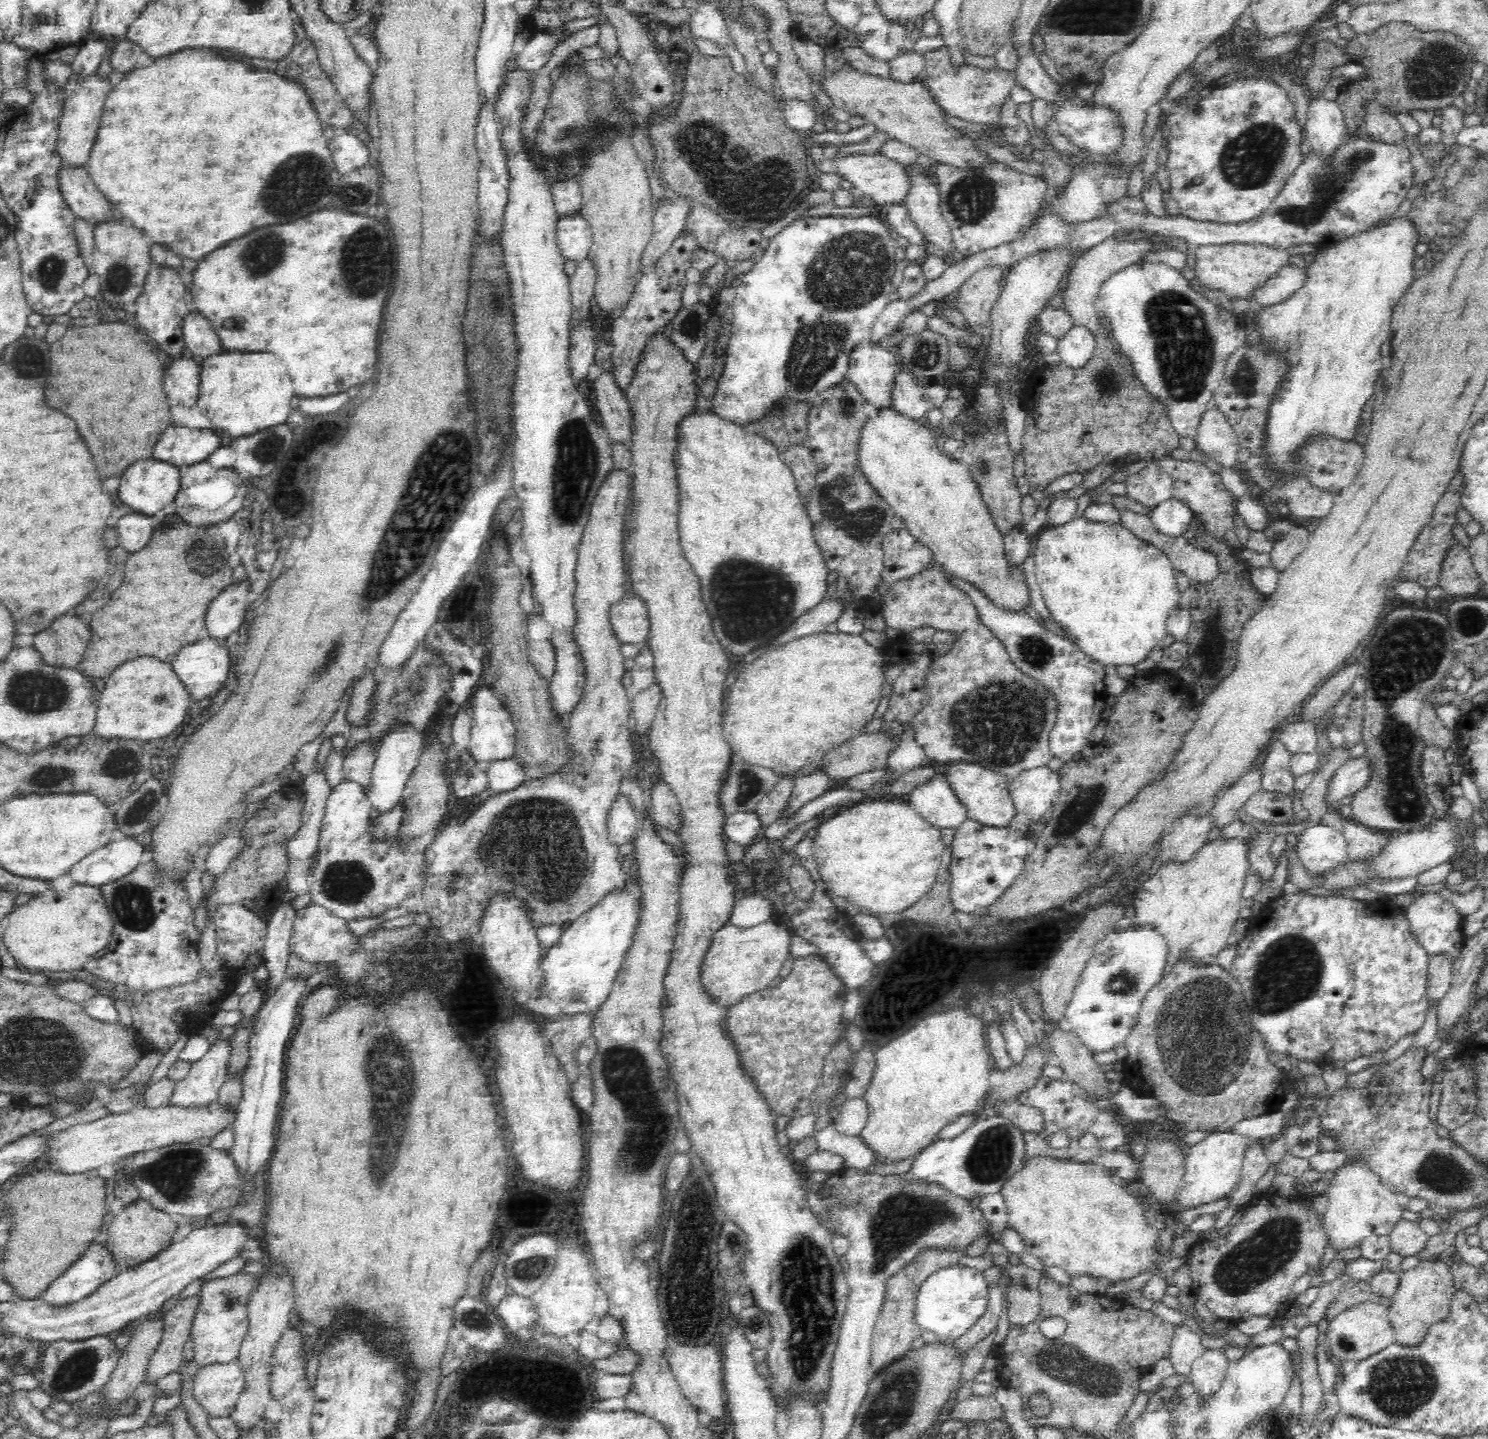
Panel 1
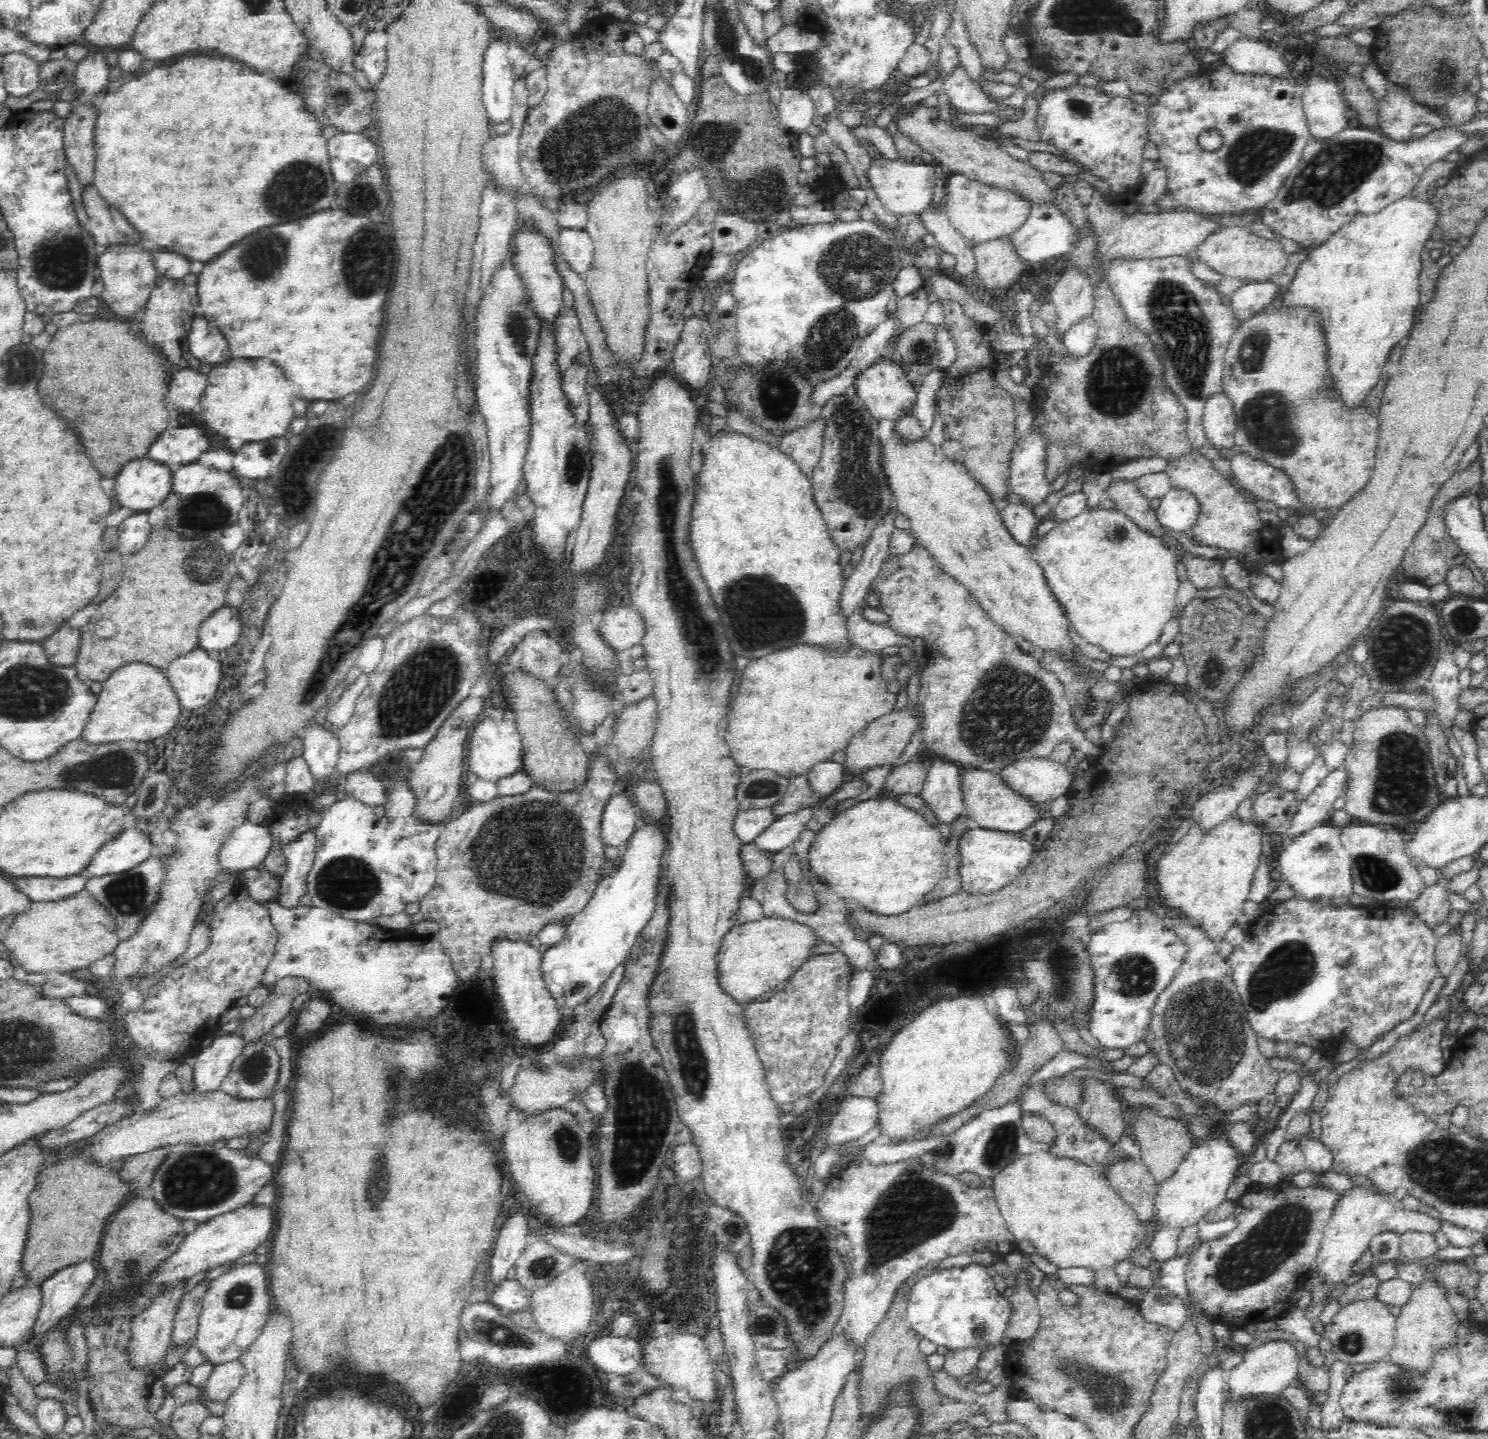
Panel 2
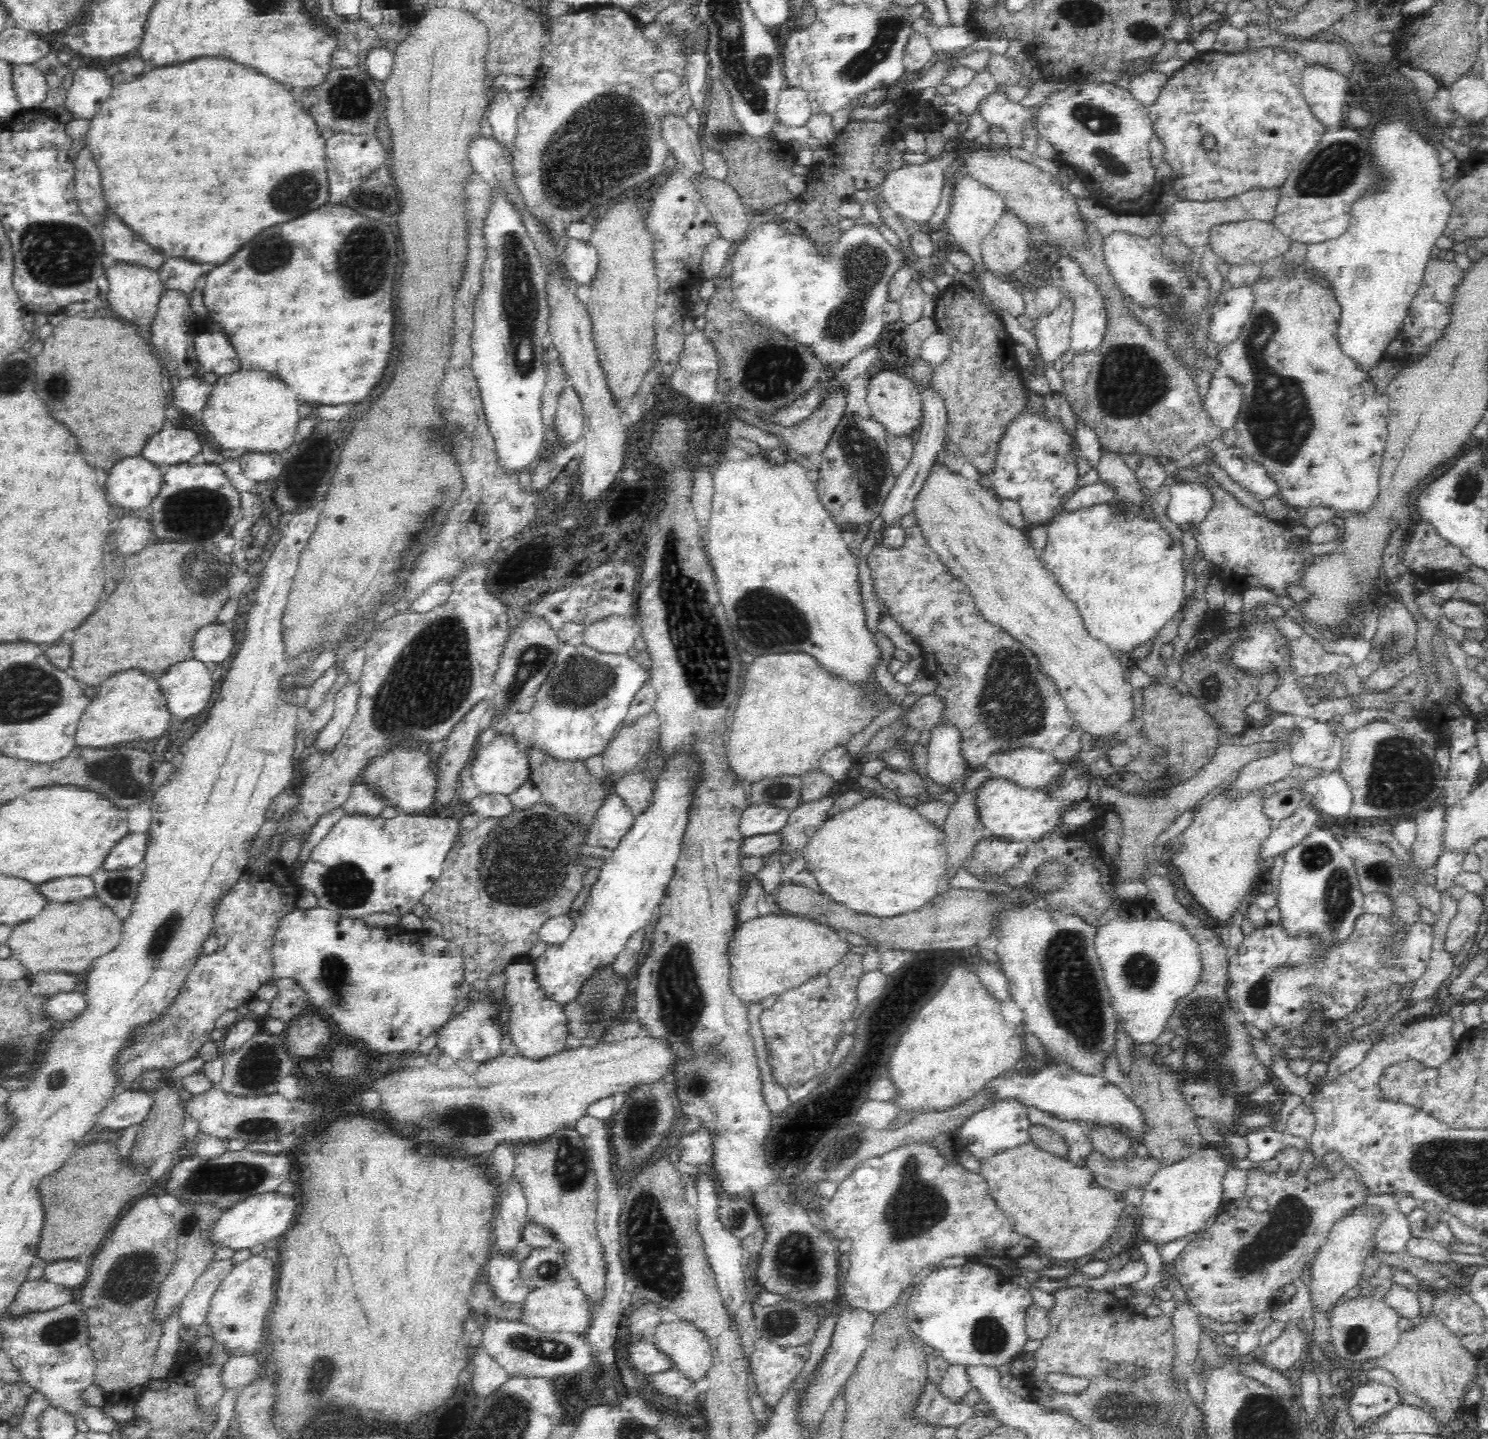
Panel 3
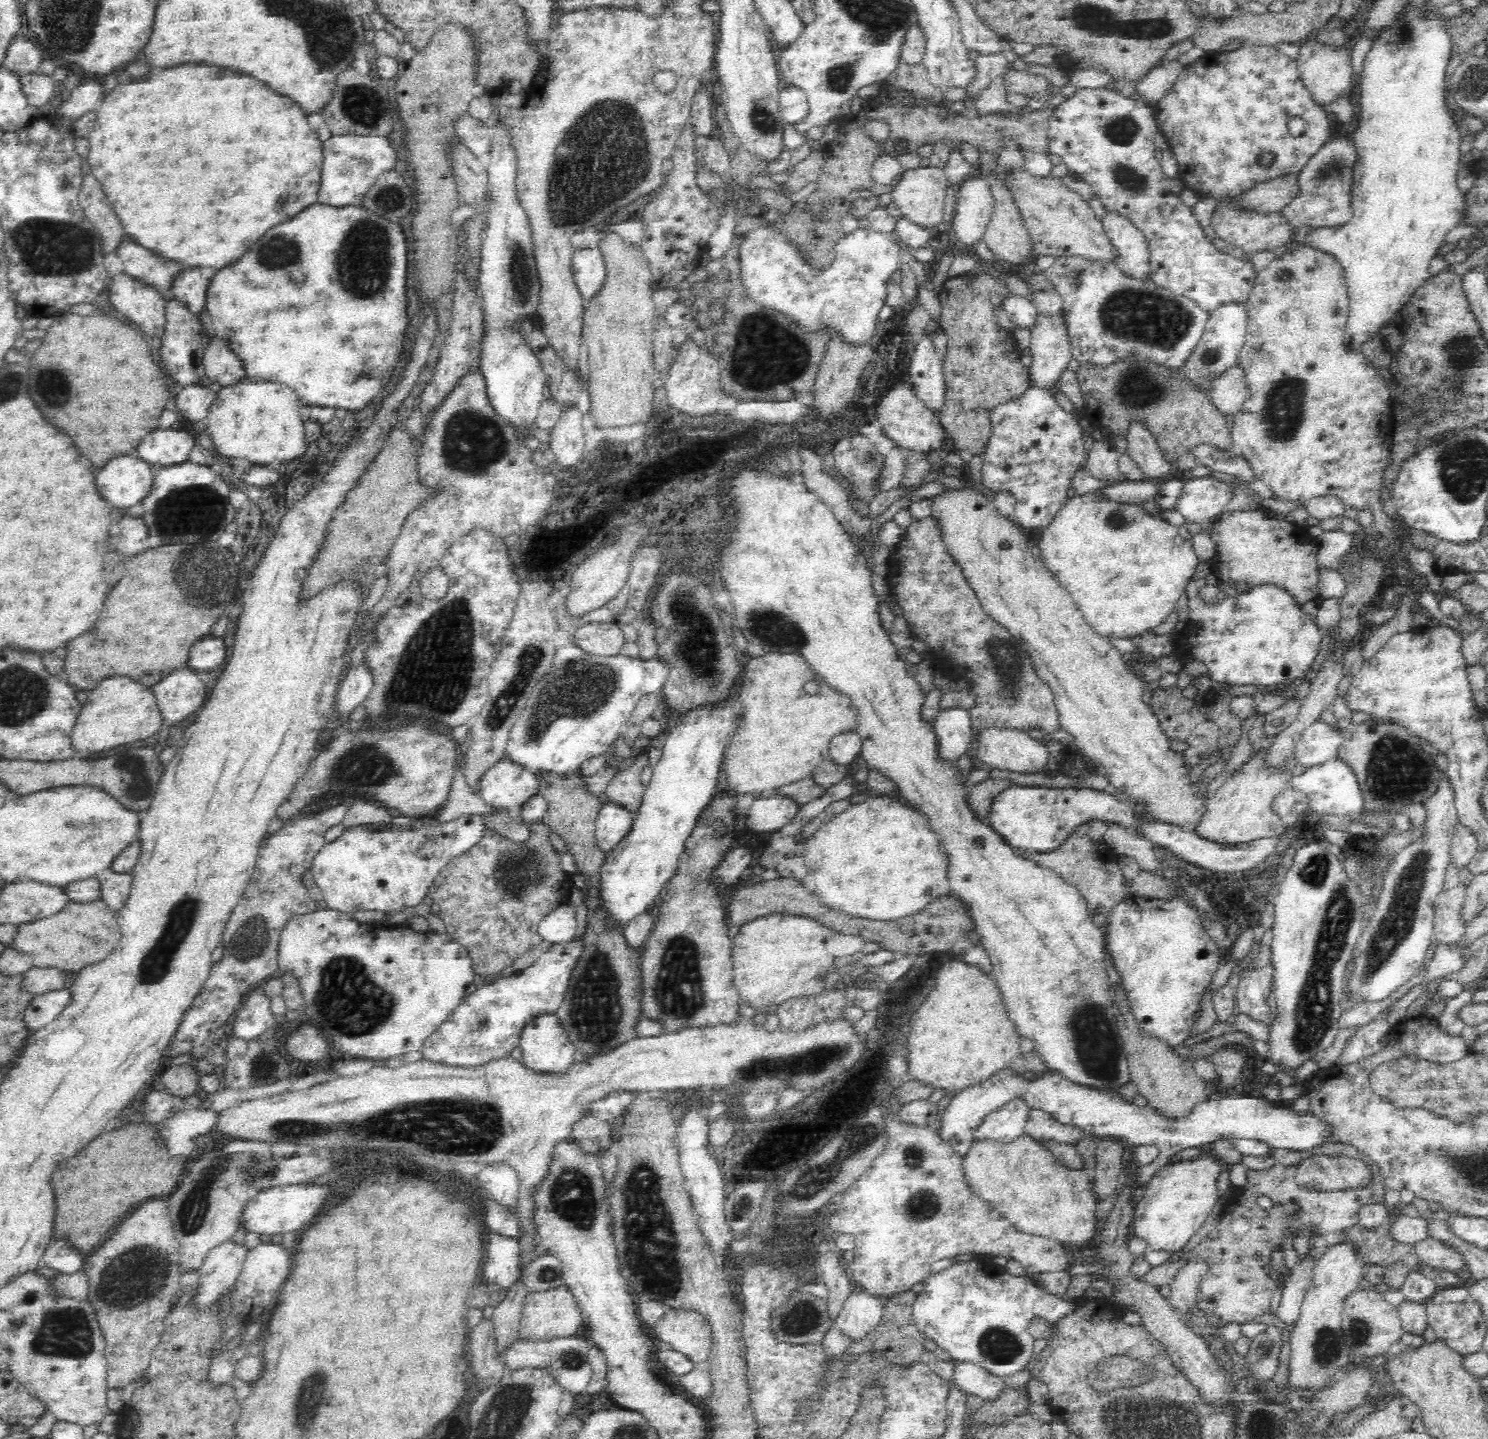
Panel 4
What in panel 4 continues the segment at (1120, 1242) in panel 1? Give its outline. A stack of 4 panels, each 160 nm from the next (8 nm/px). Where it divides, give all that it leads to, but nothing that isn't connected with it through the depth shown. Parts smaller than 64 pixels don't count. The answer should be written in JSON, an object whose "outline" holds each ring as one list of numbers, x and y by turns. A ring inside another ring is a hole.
{"outline":[[1028,1134,1018,1136,1010,1144,994,1139,975,1139,962,1158,962,1182,978,1199,987,1203,1000,1217,1008,1219,1020,1232,1057,1240,1068,1250,1084,1245,1097,1236,1096,1227,1100,1226,1096,1219,1098,1202,1092,1193,1090,1178,1081,1171,1066,1169,1045,1146,1036,1143]]}

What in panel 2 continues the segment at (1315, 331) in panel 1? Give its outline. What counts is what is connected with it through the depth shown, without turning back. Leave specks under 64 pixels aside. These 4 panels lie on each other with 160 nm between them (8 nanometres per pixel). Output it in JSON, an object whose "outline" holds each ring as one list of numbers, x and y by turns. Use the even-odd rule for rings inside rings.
{"outline":[[1409,194,1388,204,1376,214,1356,214,1325,244,1314,247,1302,260,1297,273,1283,292,1282,304,1306,305,1323,317,1323,329,1330,349,1330,371,1334,375,1334,387,1342,393,1344,403,1359,405,1379,380,1382,366,1386,364,1394,345,1403,344,1414,326,1419,303,1422,251,1431,240,1432,230,1440,219,1437,206,1426,198,1414,198]]}

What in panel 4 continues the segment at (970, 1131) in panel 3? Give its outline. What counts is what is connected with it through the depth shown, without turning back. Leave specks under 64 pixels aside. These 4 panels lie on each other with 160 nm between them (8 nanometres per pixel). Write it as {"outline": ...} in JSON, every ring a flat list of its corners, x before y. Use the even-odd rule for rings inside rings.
{"outline":[[1022,1097,1012,1098,982,1120,981,1128,976,1130,975,1139,994,1139,1004,1144,1010,1144,1012,1140,1025,1134,1029,1109,1028,1103]]}

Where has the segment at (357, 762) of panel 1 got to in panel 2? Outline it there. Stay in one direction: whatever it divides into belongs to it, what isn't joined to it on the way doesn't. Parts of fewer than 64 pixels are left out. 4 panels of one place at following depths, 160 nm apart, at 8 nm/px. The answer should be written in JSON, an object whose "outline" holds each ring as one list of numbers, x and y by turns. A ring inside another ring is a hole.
{"outline":[[370,770,354,772,346,776,346,798,358,801,364,806,376,808,384,805,387,800,386,785,384,780,377,778]]}

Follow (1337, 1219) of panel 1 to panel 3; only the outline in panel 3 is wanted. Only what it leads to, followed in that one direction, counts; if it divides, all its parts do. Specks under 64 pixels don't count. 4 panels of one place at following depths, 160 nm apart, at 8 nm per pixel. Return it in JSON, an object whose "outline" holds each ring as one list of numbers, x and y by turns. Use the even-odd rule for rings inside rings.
{"outline":[[1362,1206,1353,1211,1351,1216,1345,1220,1336,1222,1330,1230,1330,1236,1326,1244,1318,1250,1315,1261,1311,1266,1311,1281,1308,1290,1310,1291,1310,1304,1314,1314,1328,1316,1340,1298,1350,1289,1363,1285,1361,1275,1364,1271,1364,1262,1369,1255,1372,1240,1377,1231,1378,1223,1382,1214,1366,1214,1366,1210,1378,1210,1375,1207],[1416,1208,1408,1214,1408,1219,1414,1238,1434,1240,1446,1248,1450,1248,1458,1240,1450,1225,1439,1218,1438,1212,1426,1212,1423,1208]]}

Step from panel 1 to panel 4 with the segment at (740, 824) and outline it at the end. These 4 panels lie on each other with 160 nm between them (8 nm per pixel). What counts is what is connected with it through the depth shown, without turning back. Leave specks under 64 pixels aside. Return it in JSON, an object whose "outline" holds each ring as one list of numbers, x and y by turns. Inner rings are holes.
{"outline":[[767,795,753,802,742,827,750,832,774,833,792,822,800,808,800,804,790,796]]}

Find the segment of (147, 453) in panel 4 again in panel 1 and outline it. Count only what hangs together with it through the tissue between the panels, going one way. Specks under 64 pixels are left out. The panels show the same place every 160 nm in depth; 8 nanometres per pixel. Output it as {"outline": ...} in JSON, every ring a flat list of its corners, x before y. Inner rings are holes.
{"outline":[[170,426,160,436,160,440,156,442,154,458,173,464,176,468,180,468,182,464,190,466,190,464,198,464,206,460,212,452,218,449,220,444,221,442,218,440,216,433,211,429,174,428,174,426]]}

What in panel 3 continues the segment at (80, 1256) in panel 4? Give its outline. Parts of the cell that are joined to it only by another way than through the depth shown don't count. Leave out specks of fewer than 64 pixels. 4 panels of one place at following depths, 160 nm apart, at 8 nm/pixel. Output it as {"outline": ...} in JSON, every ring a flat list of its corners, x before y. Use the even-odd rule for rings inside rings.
{"outline":[[79,1257,58,1258,46,1262,44,1266,45,1280,53,1284,72,1285,80,1288,88,1276,88,1260]]}

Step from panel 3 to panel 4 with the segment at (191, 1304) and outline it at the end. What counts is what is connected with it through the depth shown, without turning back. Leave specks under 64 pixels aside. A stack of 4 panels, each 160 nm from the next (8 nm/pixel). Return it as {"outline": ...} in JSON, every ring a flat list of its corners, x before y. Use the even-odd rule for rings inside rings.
{"outline":[[228,1239,206,1253,199,1269,200,1279,196,1294,196,1301,200,1305,210,1305,218,1297,230,1293,241,1276,248,1252,246,1244]]}

